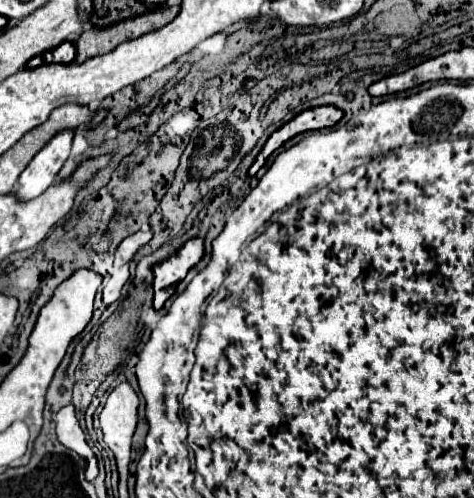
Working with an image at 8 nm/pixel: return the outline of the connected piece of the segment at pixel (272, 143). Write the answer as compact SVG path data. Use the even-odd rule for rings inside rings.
M316 106L310 110L304 110L300 114L296 114L292 120L288 120L282 128L278 128L276 132L270 134L270 138L266 140L264 148L260 150L260 154L256 156L254 164L250 166L248 174L254 176L266 162L266 158L280 148L286 140L290 140L292 136L300 134L300 132L308 132L308 130L322 130L322 128L332 128L338 120L342 118L342 110L336 106Z

